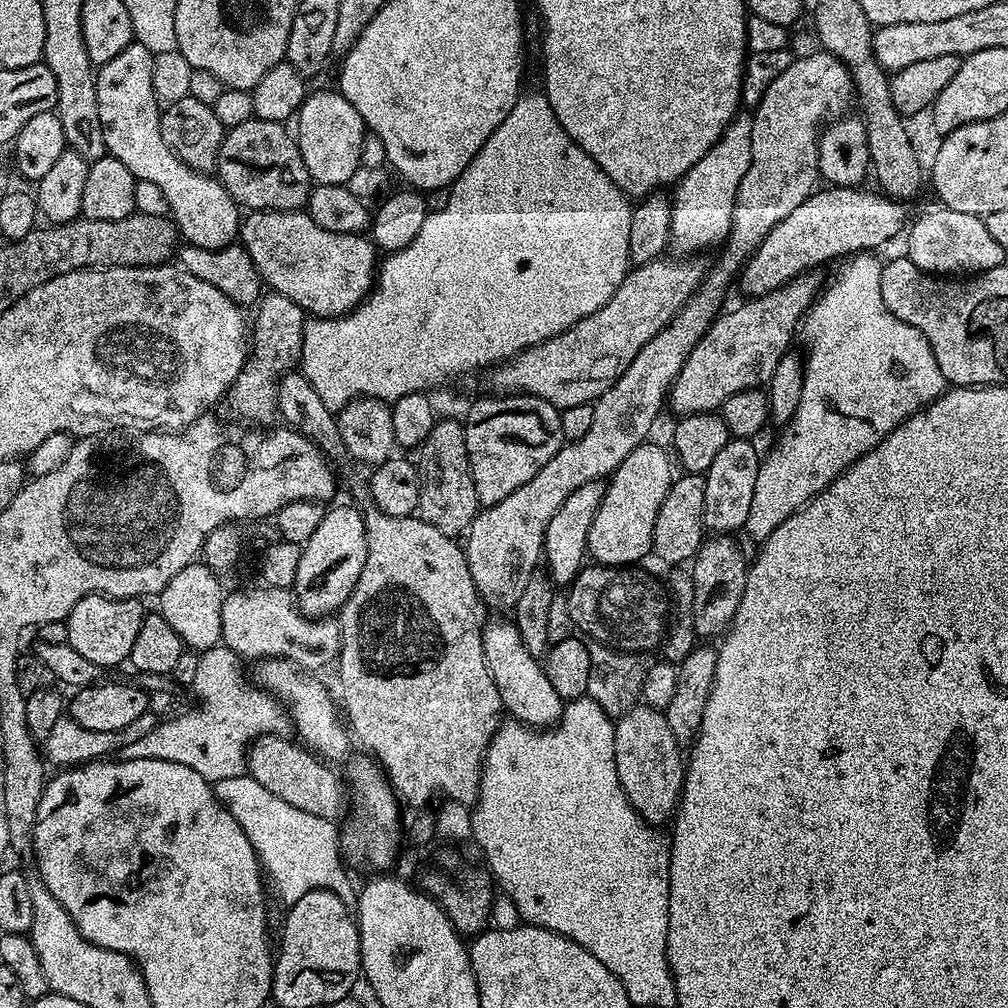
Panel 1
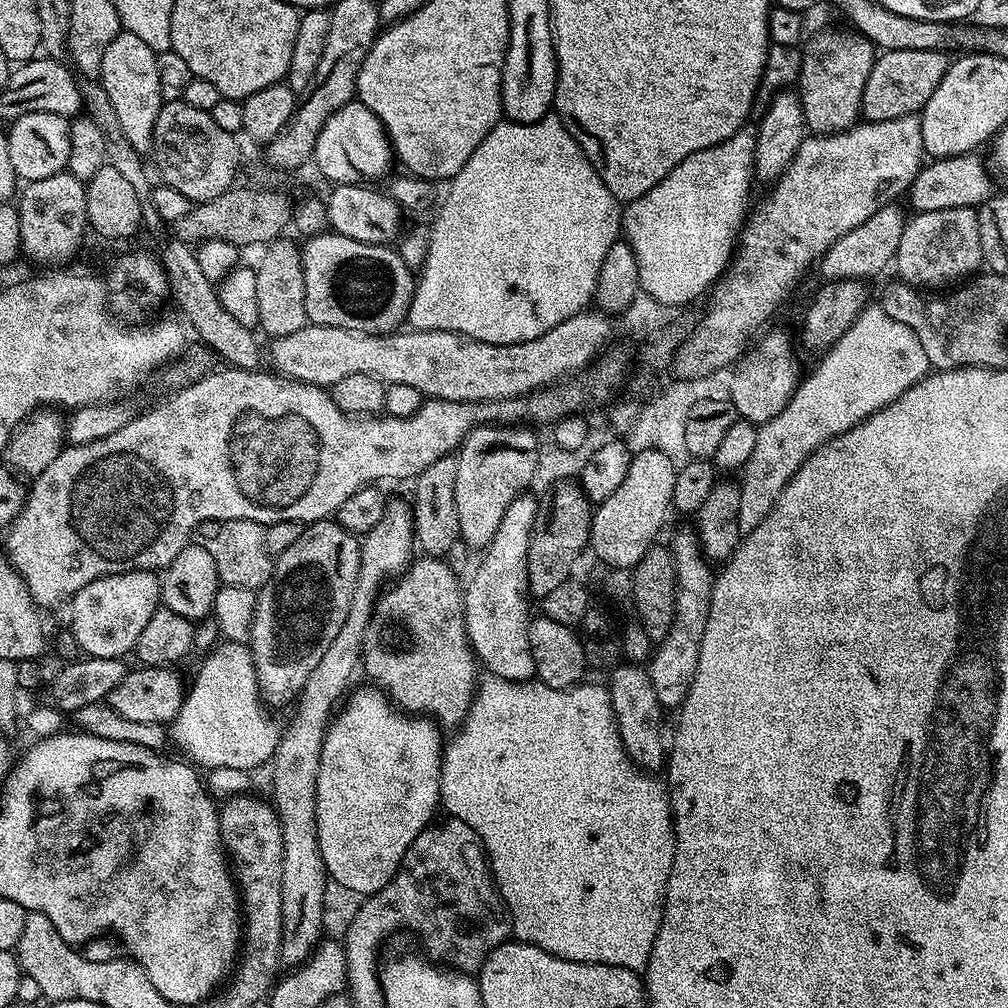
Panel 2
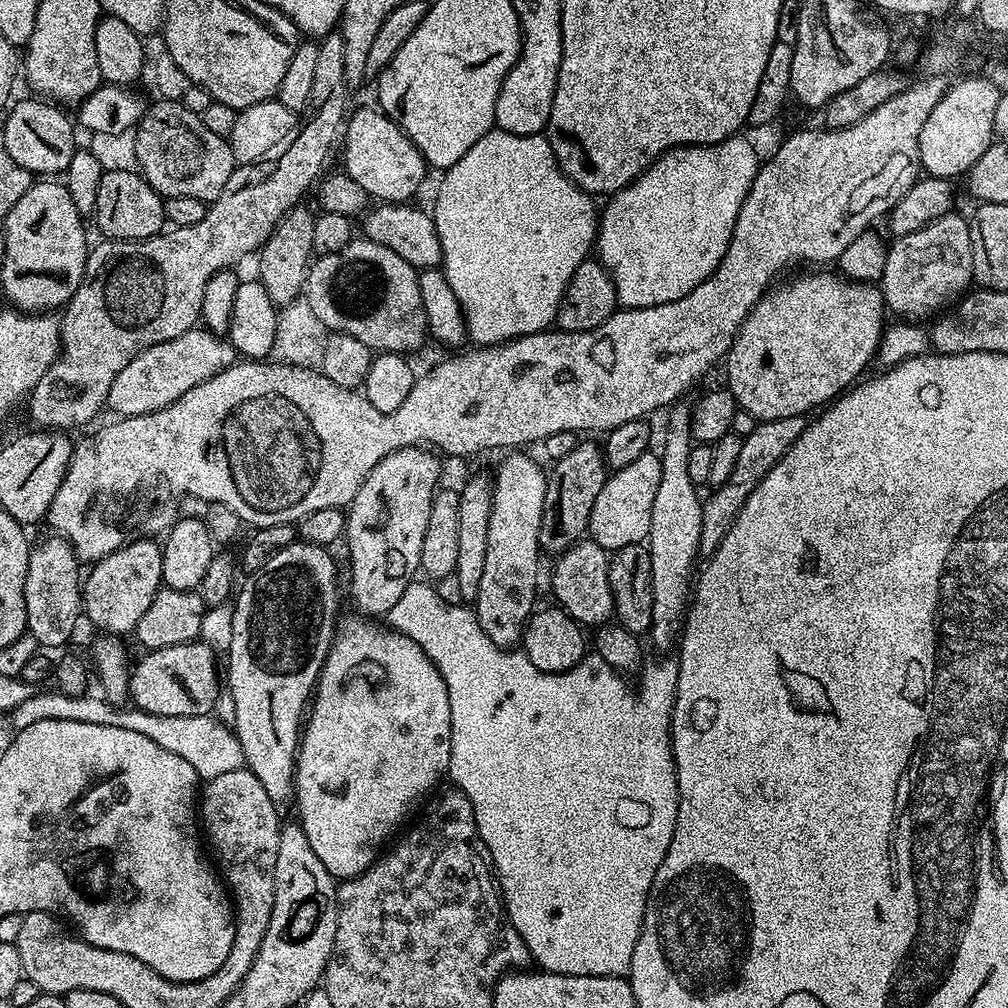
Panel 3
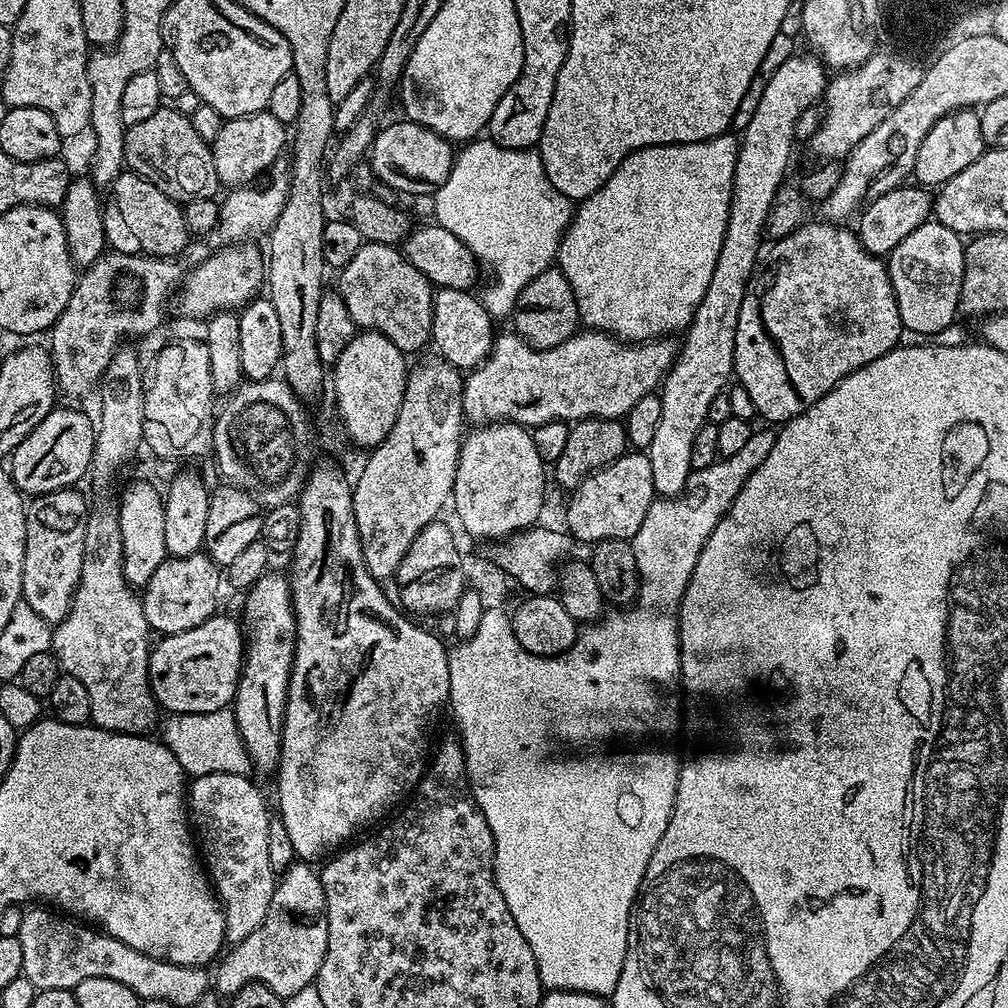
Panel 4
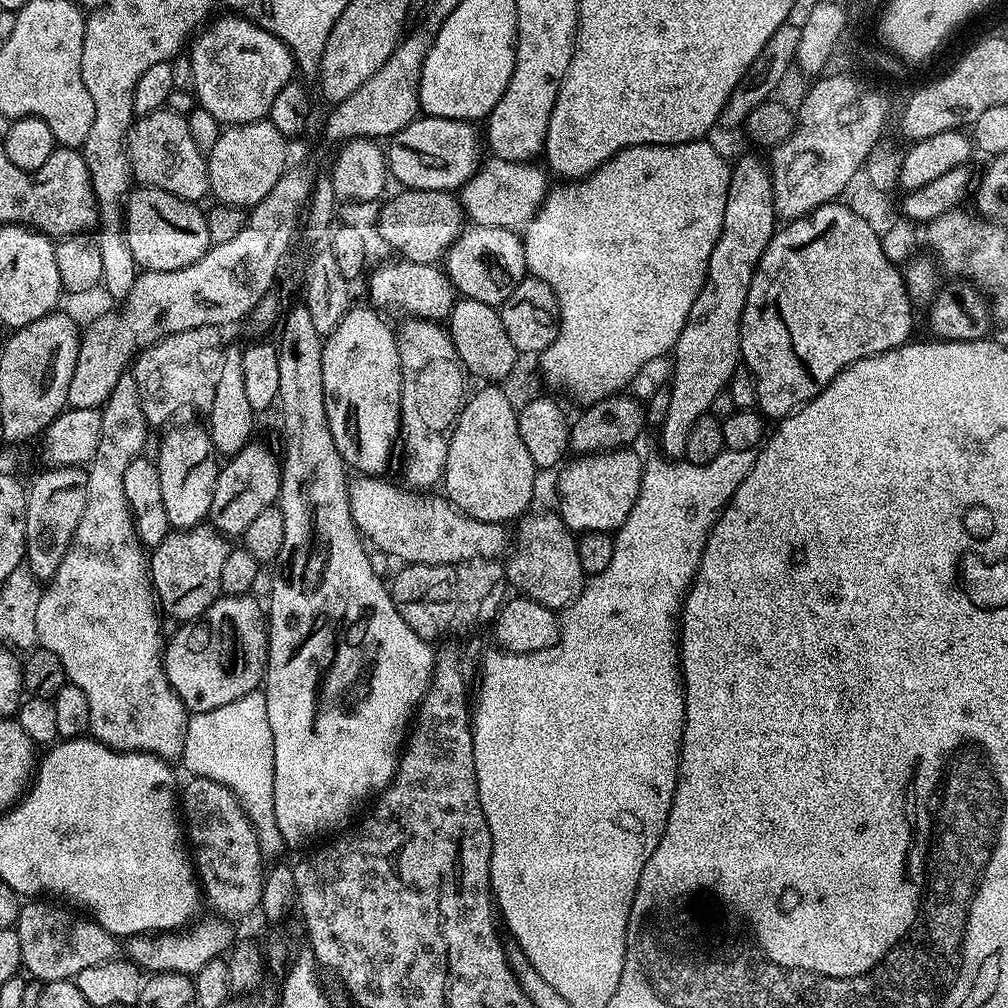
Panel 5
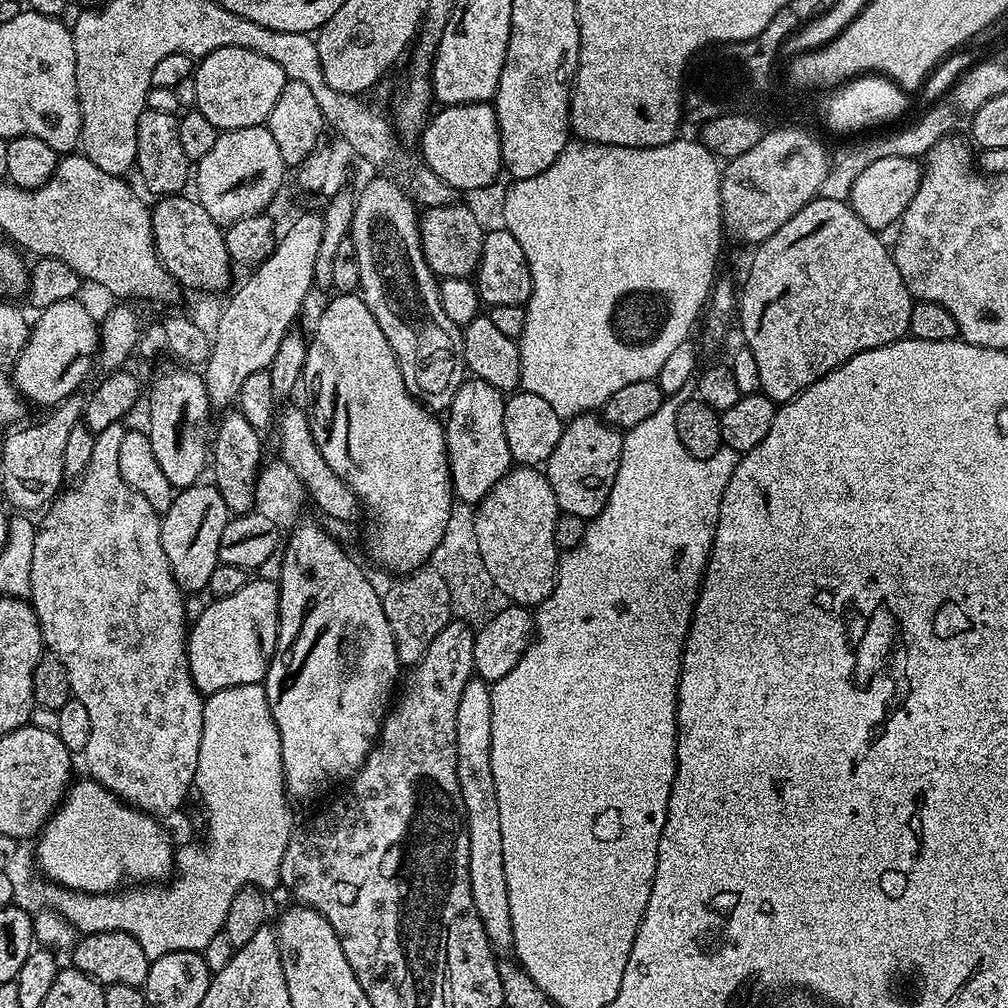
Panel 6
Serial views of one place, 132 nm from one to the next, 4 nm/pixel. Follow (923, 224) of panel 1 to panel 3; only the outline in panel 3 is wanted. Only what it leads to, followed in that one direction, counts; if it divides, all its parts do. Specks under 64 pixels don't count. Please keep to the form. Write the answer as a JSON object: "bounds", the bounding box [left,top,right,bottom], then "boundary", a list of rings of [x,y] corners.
{"bounds":[878,215,974,321],"boundary":[[[956,215],[940,216],[922,226],[922,230],[891,241],[878,287],[884,296],[885,309],[901,321],[931,321],[969,291],[974,280],[970,230],[968,220]]]}

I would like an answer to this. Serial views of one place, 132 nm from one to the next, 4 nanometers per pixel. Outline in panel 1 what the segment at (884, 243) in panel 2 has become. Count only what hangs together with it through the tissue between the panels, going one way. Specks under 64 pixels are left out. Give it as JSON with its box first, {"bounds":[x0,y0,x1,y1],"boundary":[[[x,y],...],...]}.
{"bounds":[667,270,822,415],"boundary":[[[816,270],[805,272],[770,294],[753,296],[737,308],[721,311],[694,350],[690,350],[682,370],[672,383],[667,403],[672,404],[675,415],[715,412],[723,409],[726,398],[767,386],[778,362],[789,355],[792,335],[795,332],[797,335],[808,309],[816,303],[822,291],[820,274]]]}

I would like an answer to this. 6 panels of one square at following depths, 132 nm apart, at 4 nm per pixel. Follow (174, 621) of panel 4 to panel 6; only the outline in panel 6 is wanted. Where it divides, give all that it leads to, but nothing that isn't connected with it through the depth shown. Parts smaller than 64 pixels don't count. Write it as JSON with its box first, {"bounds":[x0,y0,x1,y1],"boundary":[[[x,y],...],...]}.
{"bounds":[160,482,230,593],"boundary":[[[197,482],[189,488],[181,488],[172,497],[170,510],[160,517],[160,537],[162,550],[166,550],[166,558],[172,567],[178,586],[185,593],[203,593],[210,582],[210,574],[214,574],[220,563],[218,542],[222,542],[222,530],[226,530],[230,513],[222,494],[215,483]]]}

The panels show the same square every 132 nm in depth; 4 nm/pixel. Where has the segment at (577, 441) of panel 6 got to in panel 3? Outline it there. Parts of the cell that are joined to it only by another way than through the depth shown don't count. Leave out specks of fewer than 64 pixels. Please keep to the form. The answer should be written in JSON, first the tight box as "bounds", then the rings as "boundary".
{"bounds":[587,450,662,553],"boundary":[[[652,450],[630,462],[630,466],[615,469],[602,486],[598,498],[594,498],[594,510],[590,510],[587,531],[590,539],[609,553],[617,552],[622,546],[644,544],[650,530],[650,510],[654,510],[658,482],[662,482],[662,462]]]}

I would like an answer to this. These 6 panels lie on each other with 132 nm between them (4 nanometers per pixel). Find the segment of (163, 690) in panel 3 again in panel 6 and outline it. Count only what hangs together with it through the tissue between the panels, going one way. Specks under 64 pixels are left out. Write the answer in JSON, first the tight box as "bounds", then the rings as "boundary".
{"bounds":[188,579,280,694],"boundary":[[[249,579],[242,590],[230,594],[230,598],[212,600],[200,612],[200,617],[191,621],[188,630],[188,665],[194,678],[194,686],[201,694],[211,694],[234,686],[259,684],[263,681],[276,652],[276,639],[280,629],[280,585],[275,579]]]}

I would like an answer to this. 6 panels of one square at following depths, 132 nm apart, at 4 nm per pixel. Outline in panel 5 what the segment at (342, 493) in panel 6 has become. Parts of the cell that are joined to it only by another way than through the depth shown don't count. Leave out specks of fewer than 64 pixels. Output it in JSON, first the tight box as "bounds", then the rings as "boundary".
{"bounds":[348,474,510,566],"boundary":[[[356,474],[348,482],[350,514],[361,537],[373,549],[381,548],[386,555],[404,560],[400,562],[405,565],[455,566],[505,555],[510,544],[510,532],[509,529],[507,532],[504,524],[487,524],[465,516],[443,495],[428,496],[432,494],[409,490],[407,487],[399,488],[388,480],[380,479],[384,478],[376,474]]]}

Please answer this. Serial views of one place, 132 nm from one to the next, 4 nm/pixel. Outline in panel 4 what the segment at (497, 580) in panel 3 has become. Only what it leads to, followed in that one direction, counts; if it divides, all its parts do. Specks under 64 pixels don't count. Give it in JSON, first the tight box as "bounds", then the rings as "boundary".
{"bounds":[451,422,546,542],"boundary":[[[493,422],[473,427],[460,445],[458,470],[452,487],[451,507],[456,507],[460,524],[476,540],[495,542],[533,527],[544,508],[544,468],[546,462],[534,446],[531,431],[522,424]]]}

